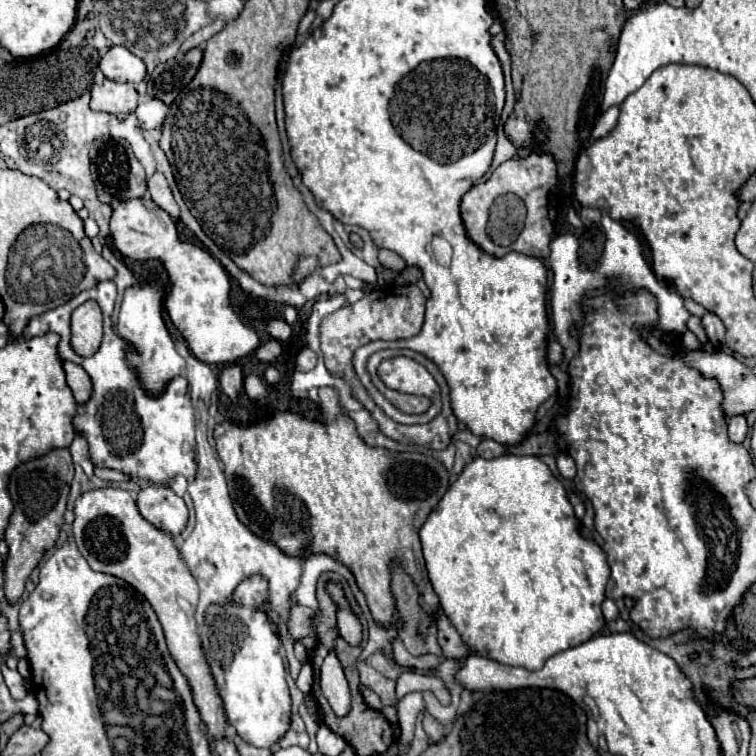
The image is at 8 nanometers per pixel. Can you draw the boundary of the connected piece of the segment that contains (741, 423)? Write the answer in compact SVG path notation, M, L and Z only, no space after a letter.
M730 417L728 419L728 437L732 443L742 443L746 439L746 433L748 433L746 417Z

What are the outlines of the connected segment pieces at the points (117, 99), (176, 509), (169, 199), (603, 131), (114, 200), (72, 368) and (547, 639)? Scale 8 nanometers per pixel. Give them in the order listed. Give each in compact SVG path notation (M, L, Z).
M102 79L92 87L92 111L104 111L116 115L118 119L126 119L136 109L136 87L132 83L116 83L112 79Z
M152 485L144 487L138 493L136 505L140 515L150 521L156 529L176 537L184 531L188 521L188 509L184 501L166 485Z
M154 173L148 179L148 193L150 193L152 201L172 217L174 223L180 221L180 209L178 209L174 197L172 197L172 191L170 191L166 177L162 173Z
M618 107L606 109L606 111L600 115L600 119L596 121L596 127L592 129L592 137L594 137L594 139L606 137L606 135L614 129L616 121L618 121Z
M98 139L90 147L90 169L96 185L98 201L116 209L120 203L146 195L146 173L140 161L134 157L132 149L124 141L114 139Z
M70 361L64 365L64 371L66 371L68 387L72 389L76 401L78 401L80 405L88 403L88 399L90 399L90 395L92 395L92 383L89 381L89 377L86 376L82 383L82 379L79 379L78 365L76 365L76 363L70 363Z
M502 455L496 459L482 459L476 457L472 459L460 477L448 487L440 503L432 509L424 525L420 527L420 541L422 541L422 551L424 551L424 561L426 561L426 571L430 577L430 583L440 599L442 611L450 619L450 623L456 627L456 631L462 635L462 639L480 655L504 665L524 665L526 669L540 669L544 661L564 649L576 647L590 637L594 637L602 627L604 627L604 615L602 615L602 601L606 599L604 589L610 577L610 567L608 567L608 557L604 549L594 541L586 539L580 531L580 521L574 515L572 505L568 505L568 495L564 485L552 475L548 465L534 457L534 455Z

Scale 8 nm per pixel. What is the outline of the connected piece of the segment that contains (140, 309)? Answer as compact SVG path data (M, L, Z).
M154 281L146 285L134 285L126 289L124 301L120 307L120 319L118 319L118 335L128 341L128 351L126 351L126 361L138 375L140 387L150 395L150 397L160 397L168 383L176 379L184 367L186 361L180 357L180 353L174 349L174 343L168 335L168 329L162 319L162 295L164 295L164 285Z

